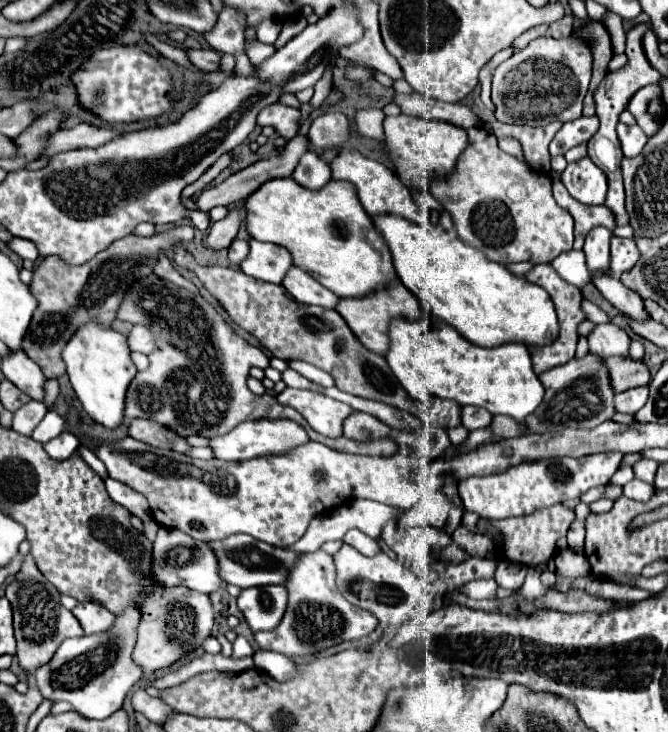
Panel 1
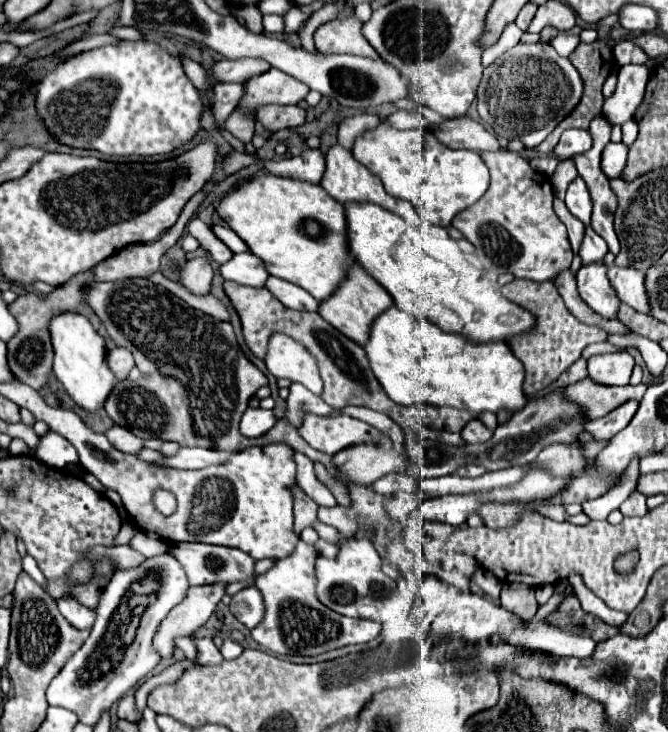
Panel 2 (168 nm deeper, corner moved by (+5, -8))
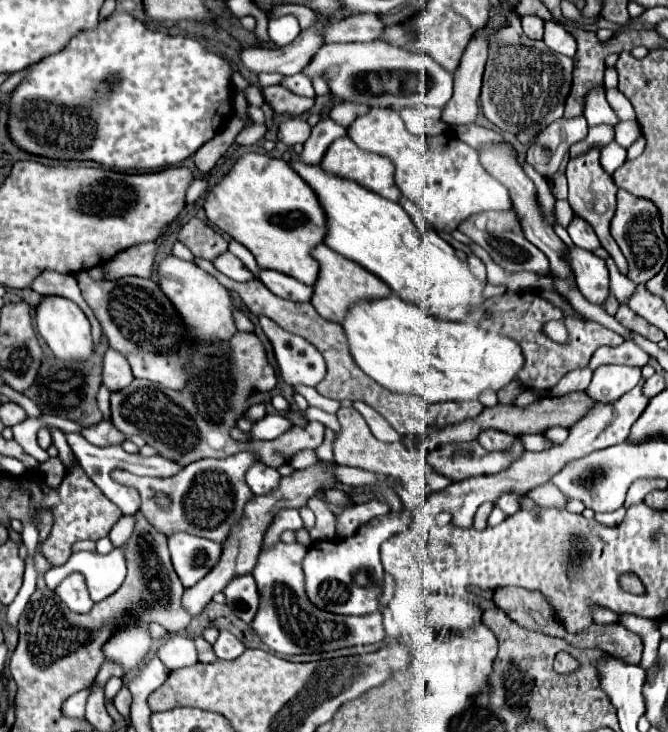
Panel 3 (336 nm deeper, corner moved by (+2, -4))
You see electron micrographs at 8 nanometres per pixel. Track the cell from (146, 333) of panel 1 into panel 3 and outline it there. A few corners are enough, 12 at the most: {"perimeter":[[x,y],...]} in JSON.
{"perimeter":[[120,351],[104,355],[102,383],[110,391],[128,387],[134,379]]}

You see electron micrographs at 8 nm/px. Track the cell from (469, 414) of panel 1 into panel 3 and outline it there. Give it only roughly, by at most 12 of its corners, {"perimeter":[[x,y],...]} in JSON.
{"perimeter":[[496,429],[478,435],[488,451],[500,451],[512,443],[512,435]]}

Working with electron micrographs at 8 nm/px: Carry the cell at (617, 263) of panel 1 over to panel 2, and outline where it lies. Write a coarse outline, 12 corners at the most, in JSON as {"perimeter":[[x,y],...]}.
{"perimeter":[[611,265],[607,275],[621,303],[651,313],[645,273]]}

